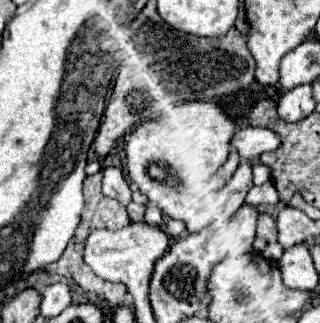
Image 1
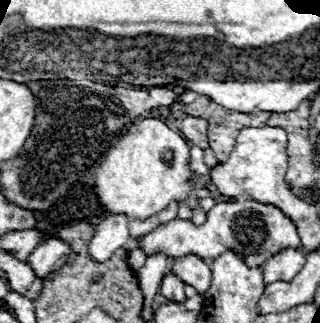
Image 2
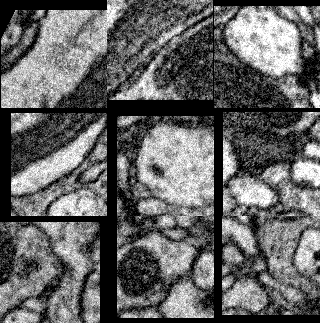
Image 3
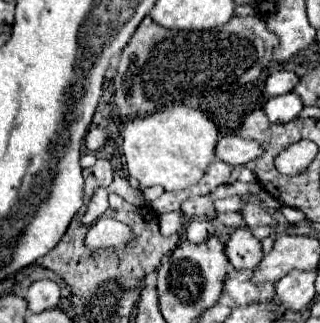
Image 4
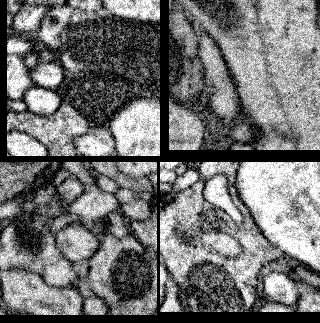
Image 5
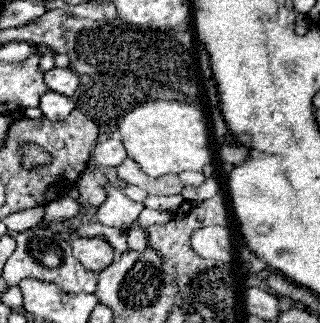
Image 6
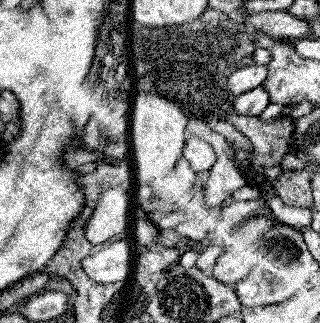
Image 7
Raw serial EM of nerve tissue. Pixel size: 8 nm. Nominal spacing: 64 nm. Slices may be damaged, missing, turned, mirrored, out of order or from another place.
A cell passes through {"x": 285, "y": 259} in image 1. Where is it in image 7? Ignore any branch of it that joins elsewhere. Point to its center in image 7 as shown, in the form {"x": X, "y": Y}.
{"x": 264, "y": 322}

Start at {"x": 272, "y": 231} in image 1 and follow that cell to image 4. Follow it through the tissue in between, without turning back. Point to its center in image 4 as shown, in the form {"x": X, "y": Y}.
{"x": 256, "y": 217}

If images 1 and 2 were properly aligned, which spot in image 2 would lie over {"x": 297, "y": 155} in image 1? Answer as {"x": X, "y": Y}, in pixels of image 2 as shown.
{"x": 96, "y": 286}

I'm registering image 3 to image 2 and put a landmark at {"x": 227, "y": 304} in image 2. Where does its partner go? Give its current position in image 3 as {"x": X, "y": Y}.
{"x": 199, "y": 311}

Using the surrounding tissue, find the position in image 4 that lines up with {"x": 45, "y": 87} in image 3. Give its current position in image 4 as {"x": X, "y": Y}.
{"x": 19, "y": 140}

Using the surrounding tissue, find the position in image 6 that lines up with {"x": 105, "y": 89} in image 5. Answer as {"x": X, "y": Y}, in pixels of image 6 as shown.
{"x": 110, "y": 95}

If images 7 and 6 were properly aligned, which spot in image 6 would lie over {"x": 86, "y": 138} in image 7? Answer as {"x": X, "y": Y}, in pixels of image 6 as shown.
{"x": 234, "y": 137}

